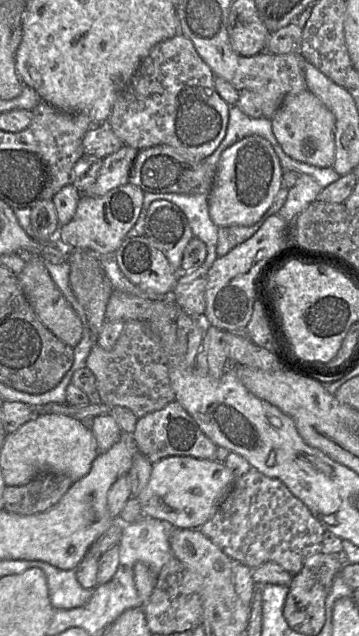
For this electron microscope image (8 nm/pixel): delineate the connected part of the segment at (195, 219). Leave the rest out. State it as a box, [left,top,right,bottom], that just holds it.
[126,192,218,267]

